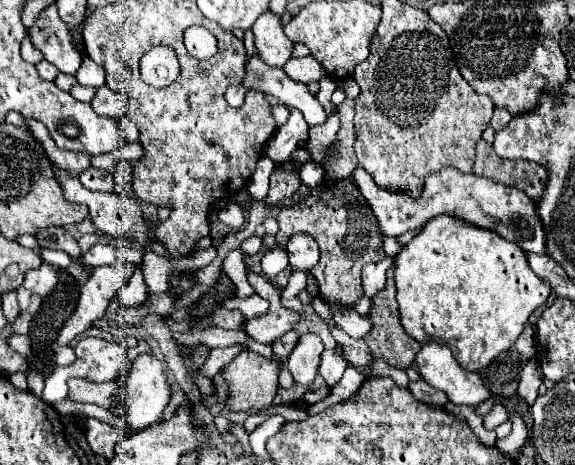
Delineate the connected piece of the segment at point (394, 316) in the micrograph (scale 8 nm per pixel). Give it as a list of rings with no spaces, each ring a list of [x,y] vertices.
[[[394,267],[388,269],[388,281],[386,281],[386,287],[376,293],[372,297],[372,309],[370,309],[370,317],[372,317],[372,323],[374,323],[374,329],[372,333],[364,339],[364,343],[370,347],[372,351],[372,357],[374,359],[382,359],[386,361],[388,365],[396,367],[396,369],[408,369],[412,363],[414,363],[414,357],[416,353],[420,351],[420,343],[416,339],[412,339],[410,335],[406,335],[402,323],[400,323],[400,315],[398,315],[398,301],[396,301],[396,287],[394,287]]]

